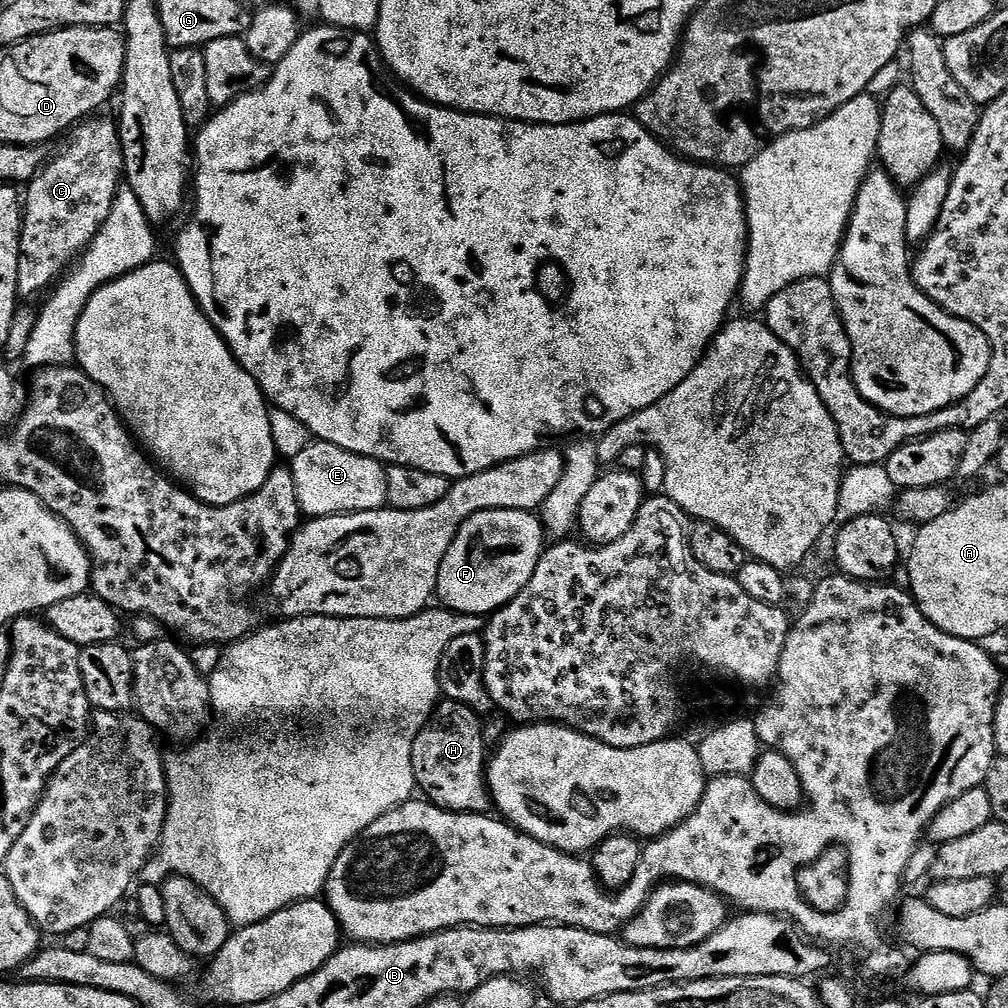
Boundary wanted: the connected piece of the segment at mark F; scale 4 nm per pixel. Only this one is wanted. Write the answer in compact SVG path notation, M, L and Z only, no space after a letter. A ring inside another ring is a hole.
M495 508L474 514L460 527L450 550L446 550L446 558L442 558L442 566L436 579L439 603L451 611L467 616L487 617L509 604L524 589L526 582L530 582L545 547L544 525L535 511Z

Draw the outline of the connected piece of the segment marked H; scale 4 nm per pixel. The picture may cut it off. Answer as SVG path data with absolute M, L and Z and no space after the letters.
M444 698L422 726L418 738L414 738L410 775L428 803L448 812L477 814L487 813L493 807L492 793L488 791L486 752L484 756L480 723L481 719L470 706Z

